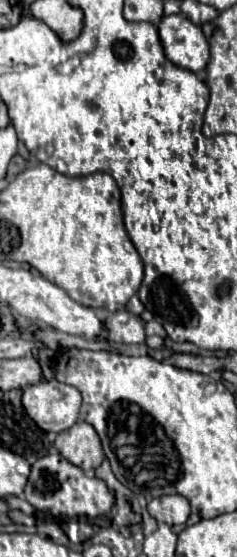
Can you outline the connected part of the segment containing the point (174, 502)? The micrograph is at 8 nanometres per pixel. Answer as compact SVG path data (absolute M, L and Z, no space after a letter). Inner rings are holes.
M161 496L161 498L153 498L147 506L149 514L157 520L157 522L165 522L169 526L175 524L185 524L189 514L191 514L191 506L187 498L181 496Z

